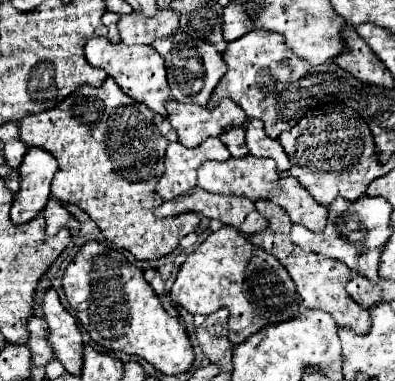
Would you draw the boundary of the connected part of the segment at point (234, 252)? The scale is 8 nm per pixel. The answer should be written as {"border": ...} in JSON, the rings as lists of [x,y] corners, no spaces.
{"border":[[[231,226],[211,232],[209,238],[187,256],[187,262],[181,266],[171,288],[171,298],[191,314],[209,316],[219,308],[227,308],[229,334],[235,346],[259,332],[263,326],[287,322],[301,312],[295,284],[283,264],[263,248],[253,246],[239,230]]]}

